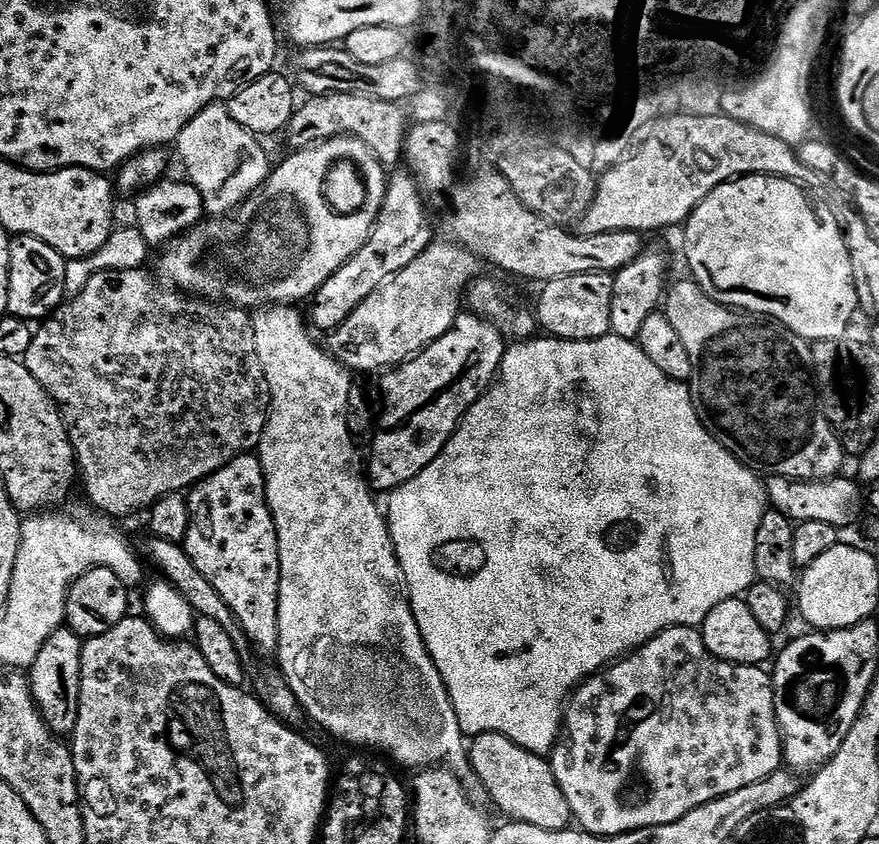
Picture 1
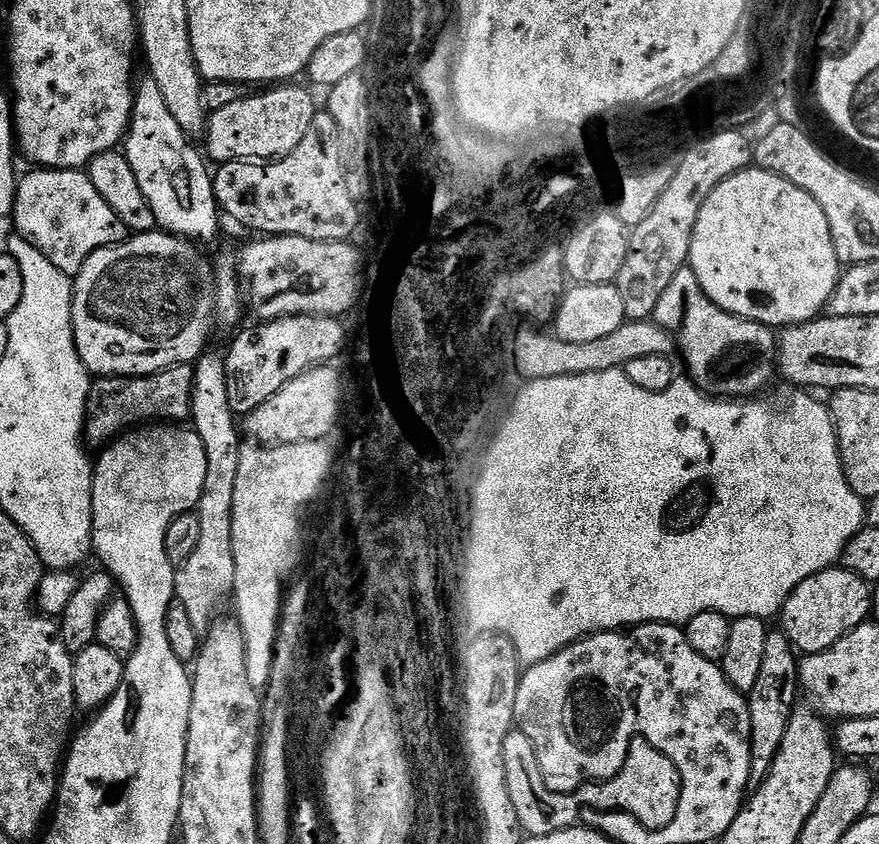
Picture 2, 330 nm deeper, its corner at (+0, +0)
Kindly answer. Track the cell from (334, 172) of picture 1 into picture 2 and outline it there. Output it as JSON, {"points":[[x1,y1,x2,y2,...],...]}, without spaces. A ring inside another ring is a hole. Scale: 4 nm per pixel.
{"points":[[153,230,139,234,129,235,122,244,116,244,113,248,99,248,82,266,80,273,74,277,74,291,72,294,72,325,74,326,74,342,80,355,80,361,88,367,93,377,106,376,152,376,155,372,161,372,167,368,173,368,176,364,195,365,196,361,204,355,209,347,208,335,212,328,232,328,240,320,240,308,242,312,242,289,238,283,238,272,235,267,224,264,216,272,216,288,204,288,196,293,196,252,189,241,173,236,172,233,163,230]]}

